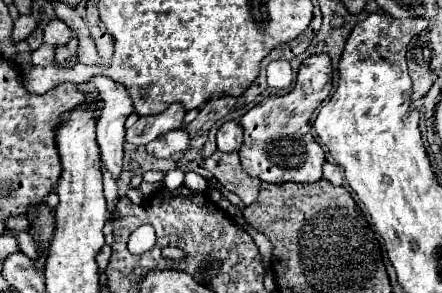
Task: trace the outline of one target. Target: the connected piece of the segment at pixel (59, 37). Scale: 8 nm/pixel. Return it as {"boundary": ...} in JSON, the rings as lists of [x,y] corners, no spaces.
{"boundary":[[[52,17],[44,29],[44,43],[48,43],[48,45],[68,43],[68,39],[70,39],[68,35],[70,35],[70,29],[64,25],[64,21],[60,21],[58,17]]]}

